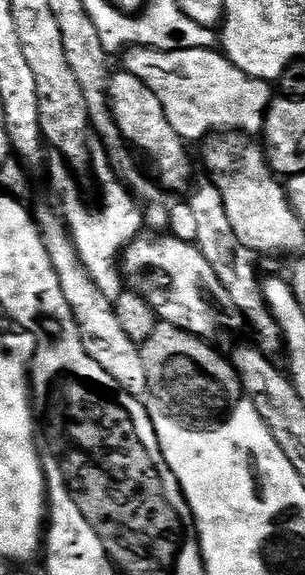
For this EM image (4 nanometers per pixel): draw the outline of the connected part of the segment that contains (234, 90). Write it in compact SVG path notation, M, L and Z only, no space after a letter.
M131 47L121 56L121 66L128 73L140 77L156 98L168 117L172 129L176 129L179 137L187 141L205 140L215 133L240 131L243 135L257 136L266 123L266 110L270 108L272 92L271 84L265 79L253 79L244 73L225 54L218 49L176 49L175 51L161 51L151 47Z

